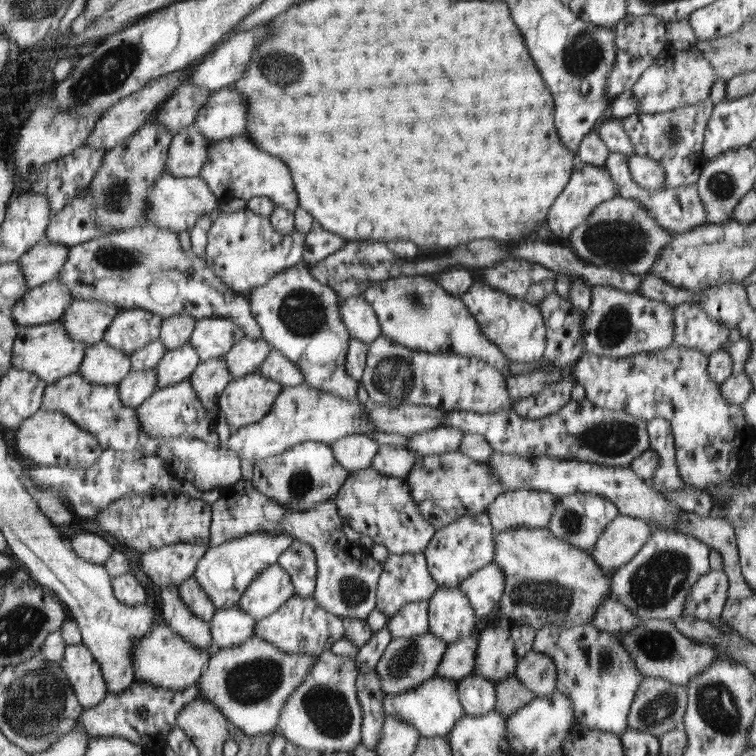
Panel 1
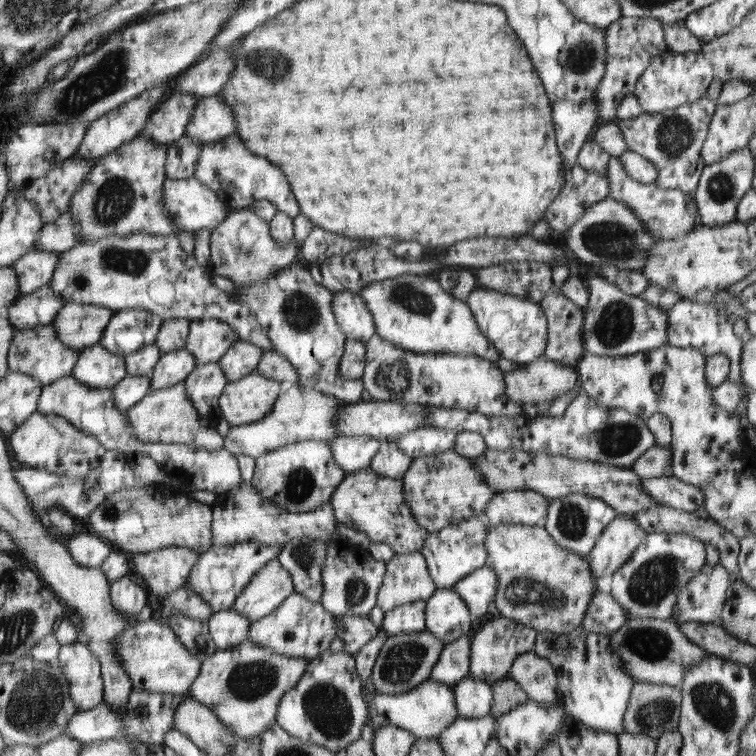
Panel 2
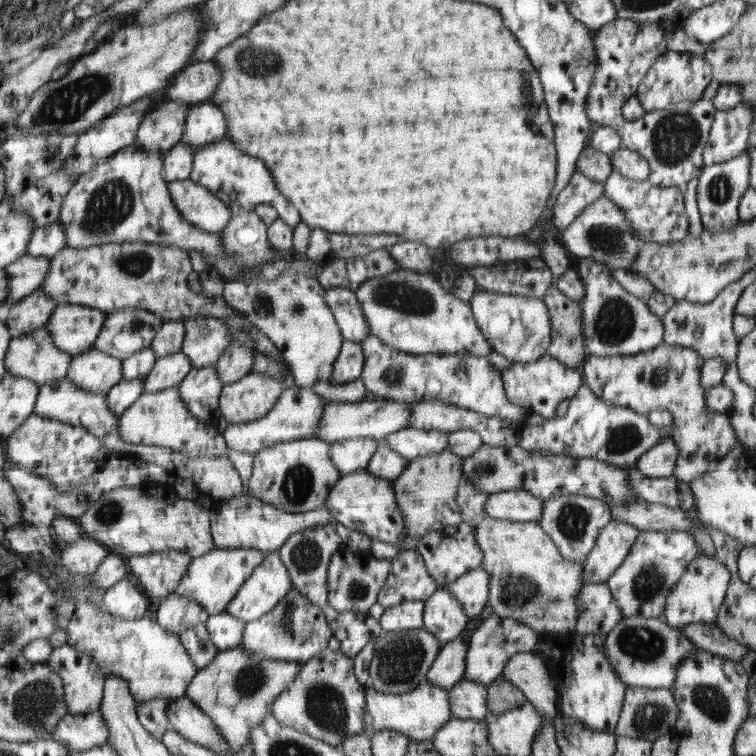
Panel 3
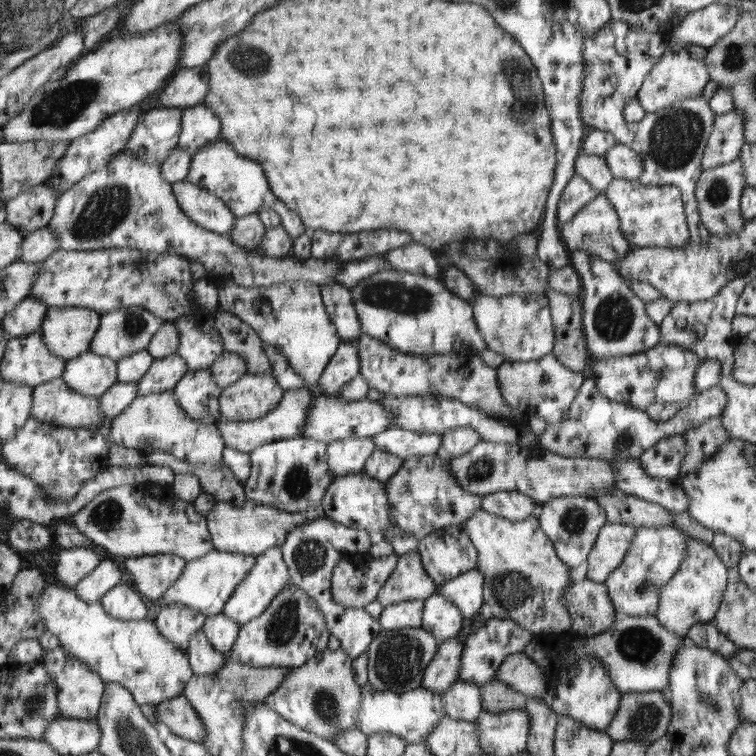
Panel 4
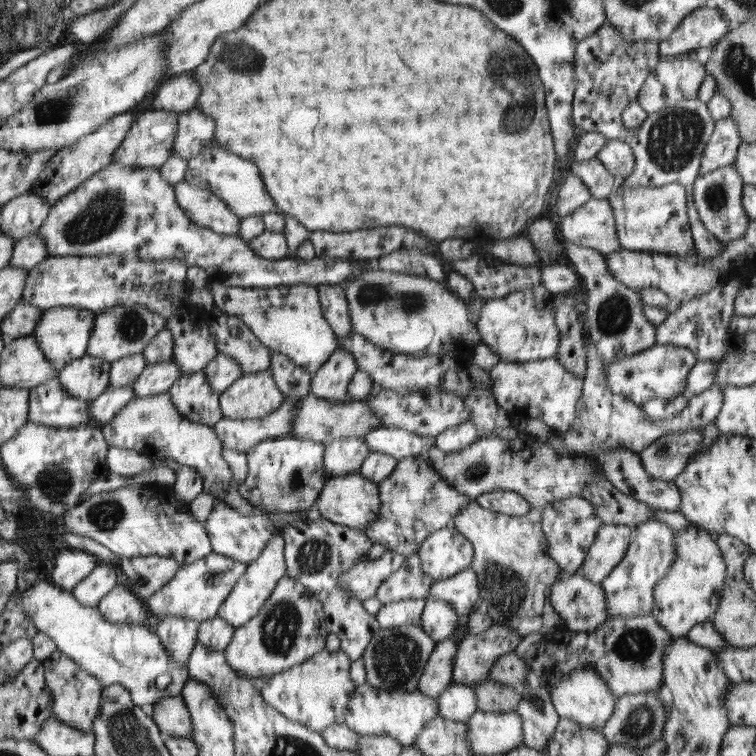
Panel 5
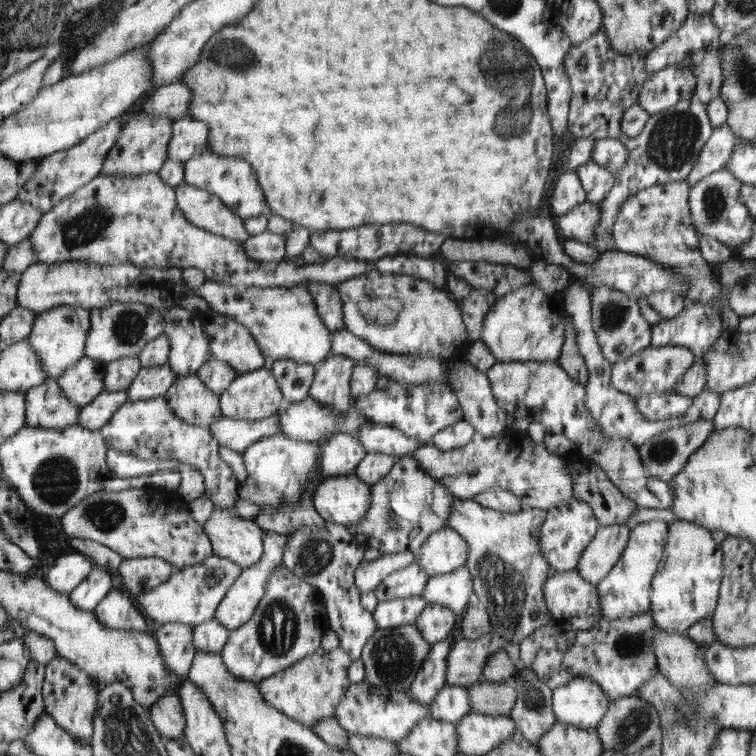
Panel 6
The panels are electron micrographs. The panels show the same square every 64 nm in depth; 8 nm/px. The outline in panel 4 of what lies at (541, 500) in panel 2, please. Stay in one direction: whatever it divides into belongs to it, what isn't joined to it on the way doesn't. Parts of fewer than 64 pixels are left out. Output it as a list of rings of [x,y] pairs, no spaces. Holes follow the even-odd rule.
[[[510,490],[483,495],[482,508],[502,518],[526,520],[538,515],[540,505],[521,492]]]

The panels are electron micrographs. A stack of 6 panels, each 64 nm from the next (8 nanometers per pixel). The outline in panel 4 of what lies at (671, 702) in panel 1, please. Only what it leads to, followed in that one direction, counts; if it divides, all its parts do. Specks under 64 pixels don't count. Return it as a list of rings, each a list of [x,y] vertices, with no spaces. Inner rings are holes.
[[[662,691],[627,692],[621,695],[616,717],[604,732],[614,742],[631,740],[649,745],[667,734],[672,721],[672,708]]]

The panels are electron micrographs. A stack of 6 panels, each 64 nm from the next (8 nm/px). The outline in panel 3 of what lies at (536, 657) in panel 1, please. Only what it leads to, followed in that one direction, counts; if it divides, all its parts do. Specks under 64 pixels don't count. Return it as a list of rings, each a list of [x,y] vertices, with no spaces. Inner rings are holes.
[[[519,653],[509,661],[501,678],[516,686],[524,696],[548,719],[555,718],[558,711],[560,694],[556,682],[550,674],[549,662],[536,658],[534,653]]]

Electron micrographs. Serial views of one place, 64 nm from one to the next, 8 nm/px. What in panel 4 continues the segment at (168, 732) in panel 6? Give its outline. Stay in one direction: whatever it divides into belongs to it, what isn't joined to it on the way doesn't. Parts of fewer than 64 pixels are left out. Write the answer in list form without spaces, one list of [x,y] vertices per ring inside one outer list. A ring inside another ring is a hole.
[[[182,695],[158,704],[156,706],[157,720],[179,737],[202,743],[203,738],[207,736],[207,730],[194,707],[190,706],[190,702],[186,699]]]

